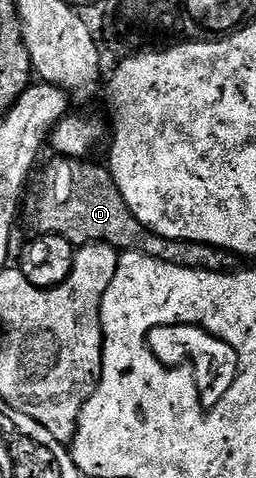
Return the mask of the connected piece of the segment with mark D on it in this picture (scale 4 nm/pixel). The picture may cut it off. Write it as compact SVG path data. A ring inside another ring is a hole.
M54 157L54 160L46 167L42 175L42 192L38 195L38 212L34 219L38 222L37 230L47 235L59 235L68 242L73 243L75 248L86 247L89 243L107 243L112 245L118 252L139 251L153 259L164 261L168 265L180 265L184 269L200 269L201 271L232 271L239 266L239 256L231 251L225 251L219 247L213 247L207 243L196 241L184 241L183 239L165 239L150 231L128 209L124 197L120 197L120 189L116 189L116 181L110 176L109 166L98 163L89 163L89 158L65 158Z

